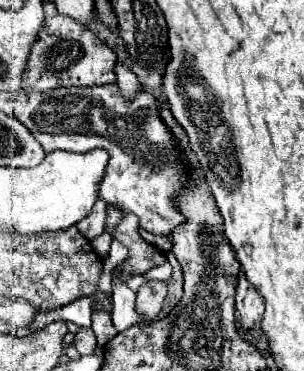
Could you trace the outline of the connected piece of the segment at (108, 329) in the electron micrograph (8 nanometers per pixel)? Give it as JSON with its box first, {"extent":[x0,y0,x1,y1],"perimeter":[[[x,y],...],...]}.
{"extent":[93,312,117,346],"perimeter":[[[93,312],[93,332],[97,332],[97,344],[99,346],[105,346],[113,336],[117,336],[117,330],[111,322],[111,314]]]}

